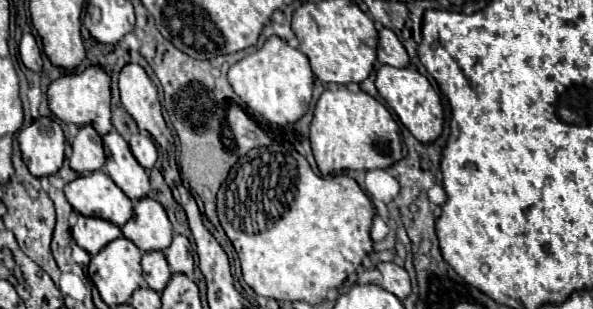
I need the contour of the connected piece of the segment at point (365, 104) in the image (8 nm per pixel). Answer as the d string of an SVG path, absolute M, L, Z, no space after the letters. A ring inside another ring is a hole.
M348 88L324 90L316 102L314 118L310 124L310 144L322 176L340 172L340 170L372 170L372 168L388 168L402 158L402 140L398 134L398 124L392 114L370 94L366 92L350 92Z

